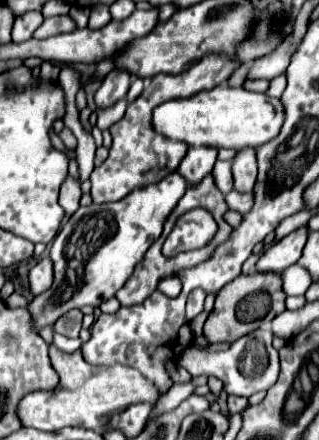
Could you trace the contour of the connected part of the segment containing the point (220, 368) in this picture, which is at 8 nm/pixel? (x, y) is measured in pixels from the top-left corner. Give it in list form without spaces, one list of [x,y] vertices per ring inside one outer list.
[[[254,330],[248,336],[242,336],[240,340],[236,340],[228,350],[216,350],[216,352],[208,352],[208,350],[198,350],[198,348],[188,348],[178,364],[182,368],[186,368],[192,376],[214,376],[218,380],[222,380],[224,384],[224,392],[226,394],[234,394],[234,396],[252,396],[258,390],[268,390],[276,380],[278,380],[278,372],[280,372],[280,364],[278,364],[278,352],[272,346],[272,332],[270,330]]]

